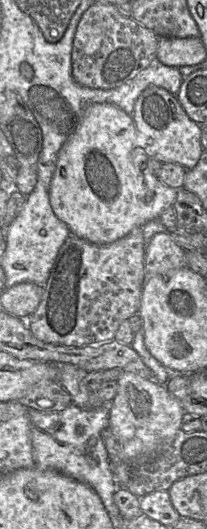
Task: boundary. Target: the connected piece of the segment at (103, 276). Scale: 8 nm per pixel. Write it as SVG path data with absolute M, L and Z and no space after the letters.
M142 227L135 228L127 236L107 245L93 244L70 233L59 249L41 302L30 318L34 332L43 340L67 347L83 347L113 340L121 322L139 312L146 280L145 249Z

